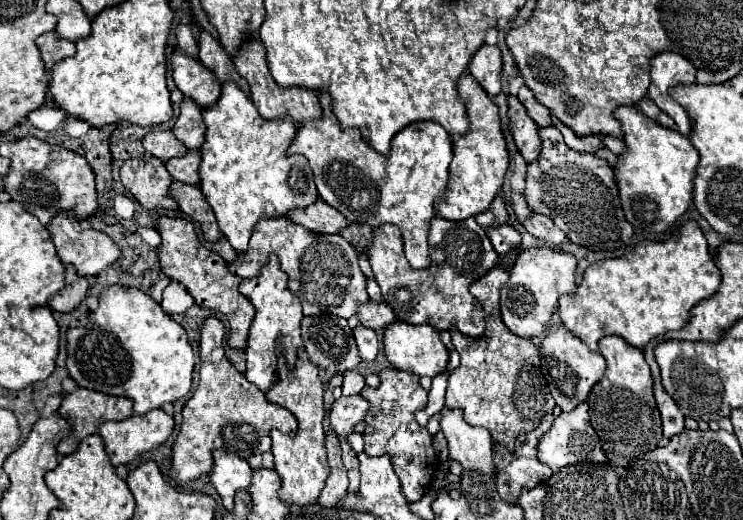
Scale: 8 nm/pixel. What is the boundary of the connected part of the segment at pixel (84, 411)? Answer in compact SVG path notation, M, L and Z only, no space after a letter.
M78 387L74 393L64 395L64 401L62 401L58 411L62 413L62 417L68 417L70 429L74 429L74 431L70 431L68 437L64 437L58 443L56 449L58 449L60 455L72 455L78 449L78 445L80 445L80 441L84 437L98 433L98 427L102 423L106 423L106 421L124 421L124 419L132 417L132 413L134 413L130 399L126 399L126 397L110 397L110 395L102 395L98 391L88 391L88 389L82 389L82 387Z

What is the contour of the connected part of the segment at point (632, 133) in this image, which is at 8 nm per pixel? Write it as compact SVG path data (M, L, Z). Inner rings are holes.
M620 107L616 117L622 123L626 143L626 151L614 167L626 219L638 231L668 233L692 205L698 151L688 137L658 125L636 107Z

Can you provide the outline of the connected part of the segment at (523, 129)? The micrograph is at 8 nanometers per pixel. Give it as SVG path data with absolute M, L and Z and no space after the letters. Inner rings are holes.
M510 95L508 99L508 117L510 117L510 131L514 135L520 155L528 163L536 161L536 157L542 151L542 139L538 135L538 125L530 119L526 107L514 95Z

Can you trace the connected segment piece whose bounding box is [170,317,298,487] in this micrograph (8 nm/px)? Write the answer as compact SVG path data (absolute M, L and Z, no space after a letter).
M210 317L202 325L200 337L200 383L194 395L184 405L184 419L180 425L180 435L172 447L172 471L170 477L180 487L190 487L202 475L210 475L214 467L214 449L224 449L240 459L250 459L256 453L270 451L270 431L298 431L296 417L282 409L260 393L260 389L246 381L242 373L234 369L234 365L224 355L224 339L226 327L220 319Z

